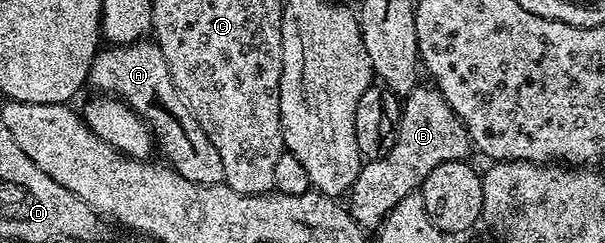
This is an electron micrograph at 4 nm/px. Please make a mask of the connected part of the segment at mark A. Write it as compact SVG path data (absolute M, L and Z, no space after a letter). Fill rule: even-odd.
M143 39L131 41L129 45L111 45L99 48L90 68L89 84L95 85L102 95L117 97L133 109L150 127L156 149L163 153L165 164L174 169L184 179L201 185L220 185L224 182L224 163L220 151L212 147L210 137L196 123L192 111L180 99L164 63L164 51L160 51L157 41Z

